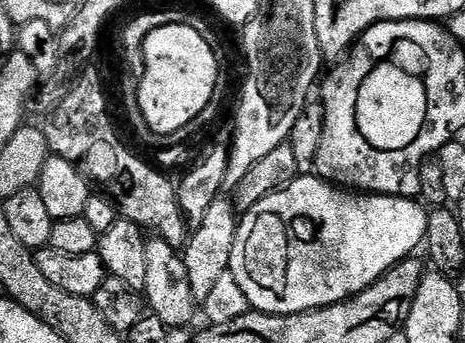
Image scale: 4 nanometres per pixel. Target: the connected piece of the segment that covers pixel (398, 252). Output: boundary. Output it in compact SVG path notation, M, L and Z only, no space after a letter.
M299 176L290 182L285 189L265 196L261 204L257 204L248 214L242 215L237 240L233 240L233 256L229 273L241 284L241 292L245 292L247 305L252 311L260 314L296 314L306 310L319 310L322 306L332 306L352 298L365 288L372 286L387 270L403 262L416 253L415 249L424 245L427 236L428 211L414 198L388 198L386 194L369 194L366 192L348 192L332 183L324 182L318 176Z

